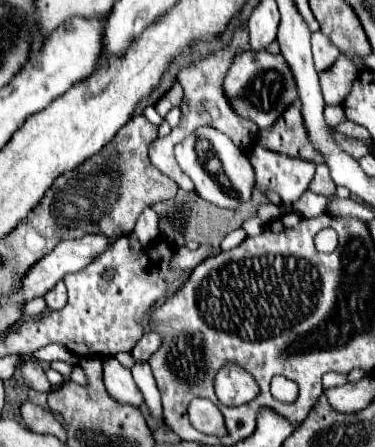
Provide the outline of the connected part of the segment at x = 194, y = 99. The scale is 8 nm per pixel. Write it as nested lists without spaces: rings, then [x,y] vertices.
[[[241,24],[233,32],[231,42],[223,50],[215,50],[215,52],[209,52],[209,54],[201,56],[197,62],[189,64],[187,68],[179,70],[179,74],[177,74],[177,80],[179,80],[179,84],[183,86],[183,92],[185,92],[185,100],[181,102],[181,122],[167,136],[163,136],[163,138],[159,136],[149,146],[149,158],[151,158],[151,162],[157,170],[161,170],[171,180],[175,180],[177,186],[183,188],[185,192],[191,192],[193,184],[189,182],[189,176],[185,176],[185,172],[181,172],[181,168],[175,166],[173,148],[175,148],[177,142],[187,138],[195,128],[199,128],[199,126],[217,128],[223,134],[227,134],[243,152],[247,152],[257,140],[257,130],[259,130],[257,124],[253,124],[253,120],[245,120],[243,116],[237,116],[237,112],[233,112],[233,108],[229,108],[229,100],[225,100],[225,92],[221,92],[221,80],[225,78],[225,72],[229,70],[229,64],[233,64],[233,56],[237,56],[237,52],[243,52],[243,50],[249,50],[249,52],[253,50],[253,48],[249,48],[247,24]]]

